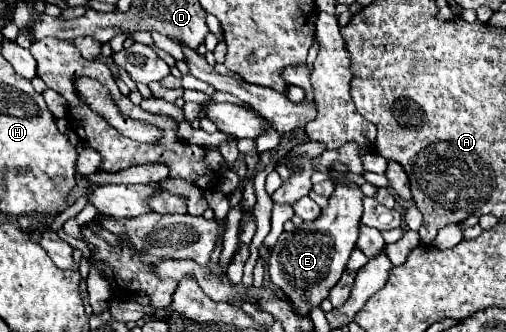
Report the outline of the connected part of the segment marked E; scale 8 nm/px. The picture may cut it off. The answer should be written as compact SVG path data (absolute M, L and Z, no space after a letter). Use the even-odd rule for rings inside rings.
M334 184L336 190L318 220L304 222L292 232L282 232L270 252L268 274L274 286L278 286L290 298L298 314L308 314L312 306L318 306L328 296L330 288L340 280L358 240L364 194L354 184Z

